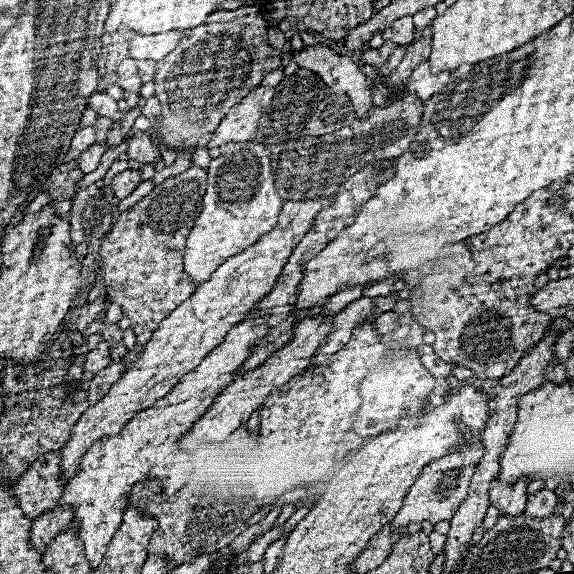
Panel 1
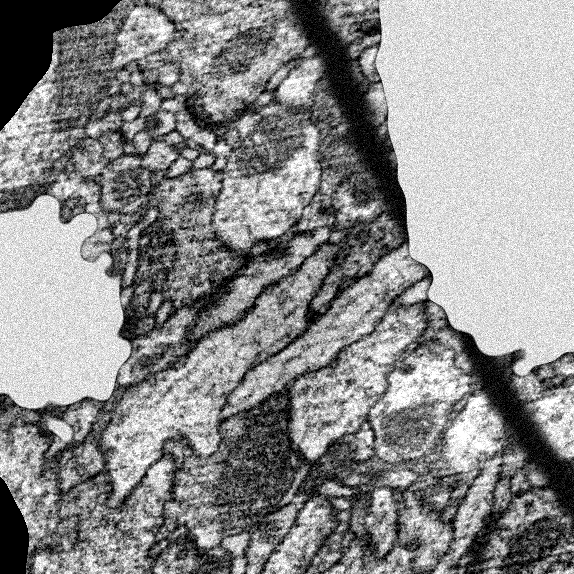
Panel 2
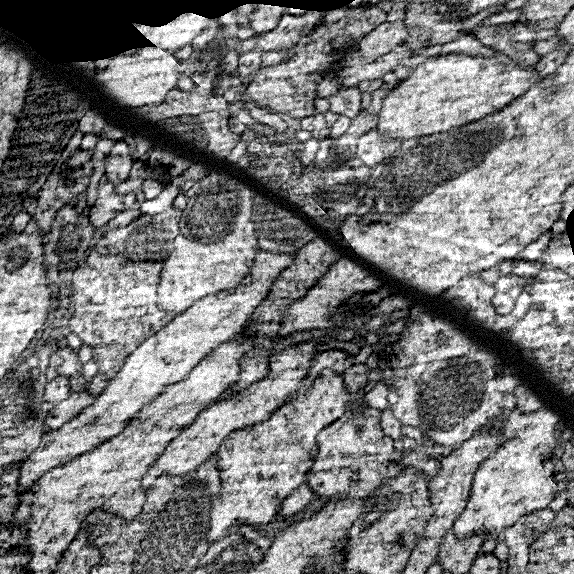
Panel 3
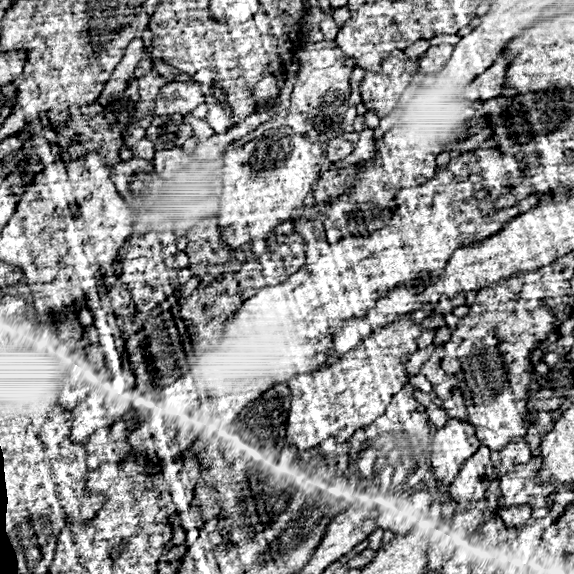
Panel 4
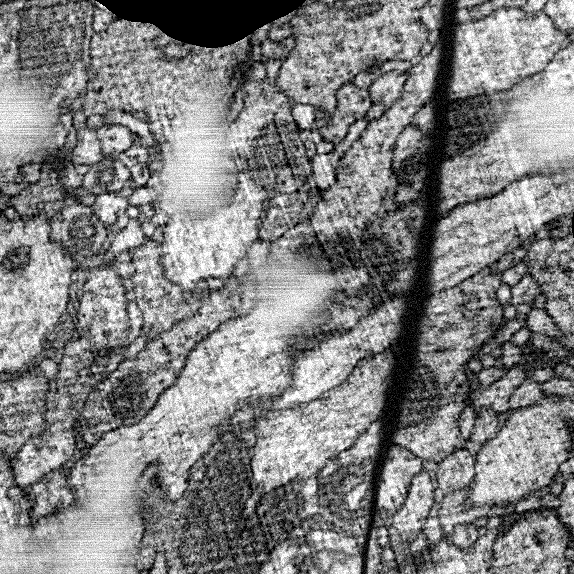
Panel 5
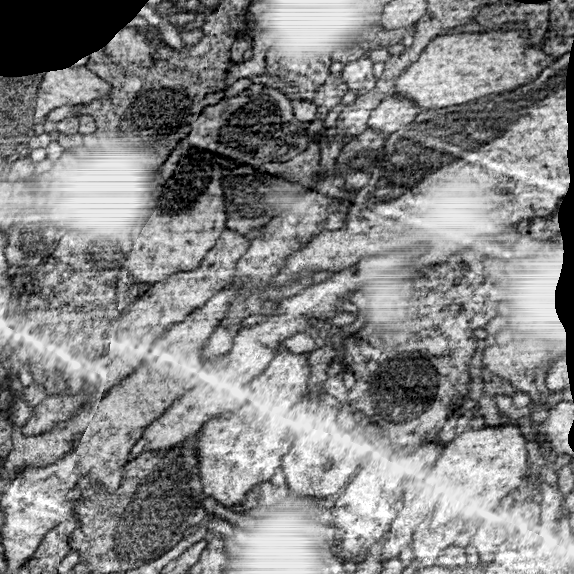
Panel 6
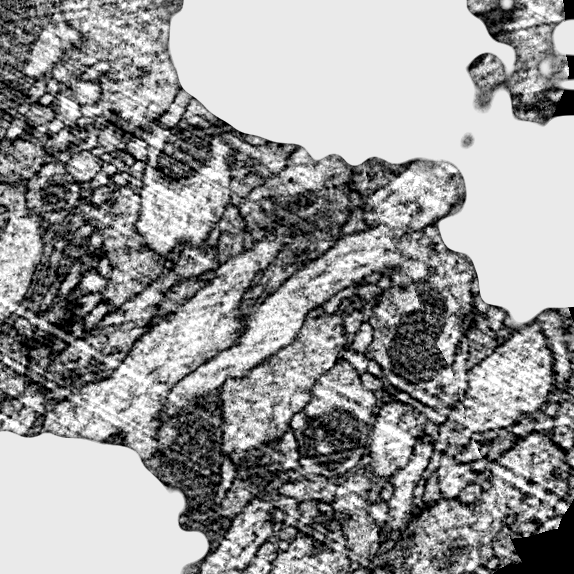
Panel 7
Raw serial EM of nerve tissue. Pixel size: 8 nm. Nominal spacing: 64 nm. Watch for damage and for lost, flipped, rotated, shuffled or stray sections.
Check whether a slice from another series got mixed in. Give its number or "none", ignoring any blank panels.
none

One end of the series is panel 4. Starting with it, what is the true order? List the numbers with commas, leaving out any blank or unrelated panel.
4, 5, 7, 2, 6, 3, 1

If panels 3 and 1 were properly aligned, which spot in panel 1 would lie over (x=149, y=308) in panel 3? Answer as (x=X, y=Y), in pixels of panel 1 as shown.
(x=182, y=270)

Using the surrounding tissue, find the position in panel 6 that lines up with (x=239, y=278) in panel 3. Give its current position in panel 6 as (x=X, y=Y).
(x=201, y=257)

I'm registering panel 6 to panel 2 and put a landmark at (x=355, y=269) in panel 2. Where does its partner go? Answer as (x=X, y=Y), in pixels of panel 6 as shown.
(x=259, y=307)

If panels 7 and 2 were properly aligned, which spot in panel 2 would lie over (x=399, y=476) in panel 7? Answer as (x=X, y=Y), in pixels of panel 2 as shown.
(x=488, y=460)

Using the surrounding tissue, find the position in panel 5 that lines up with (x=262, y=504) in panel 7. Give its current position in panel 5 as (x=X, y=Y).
(x=280, y=552)

